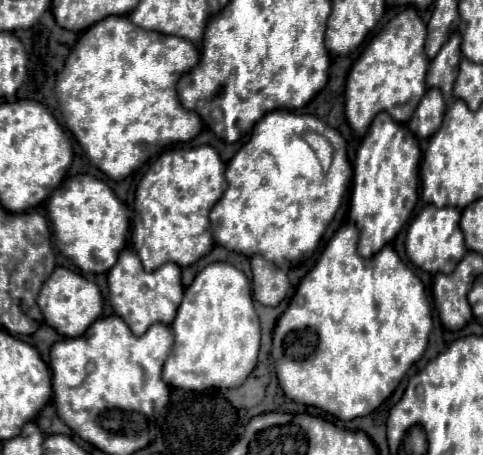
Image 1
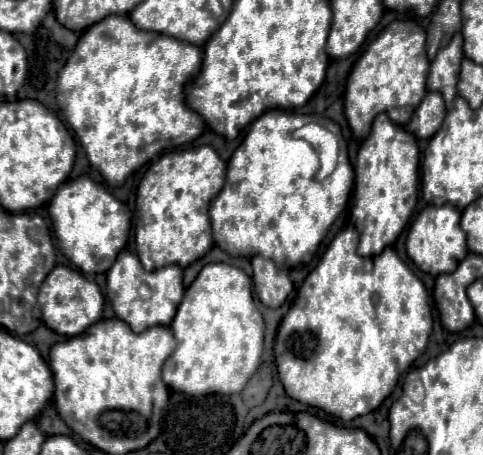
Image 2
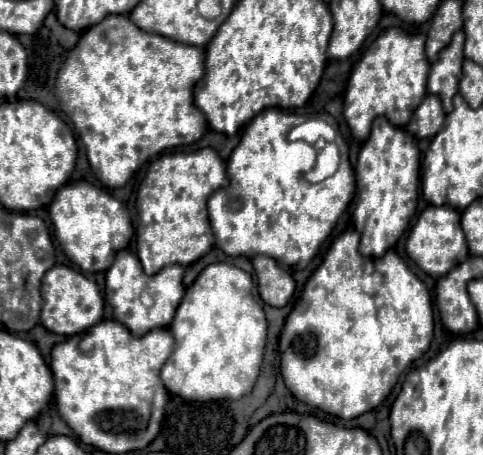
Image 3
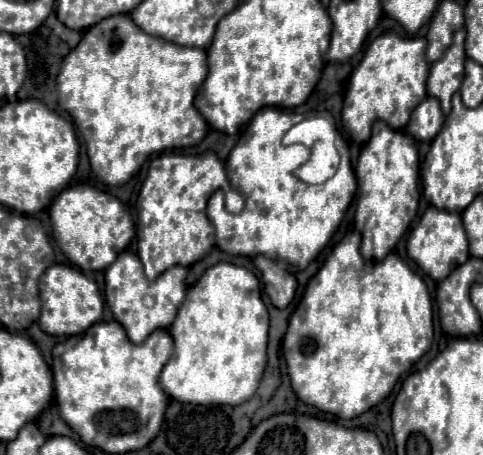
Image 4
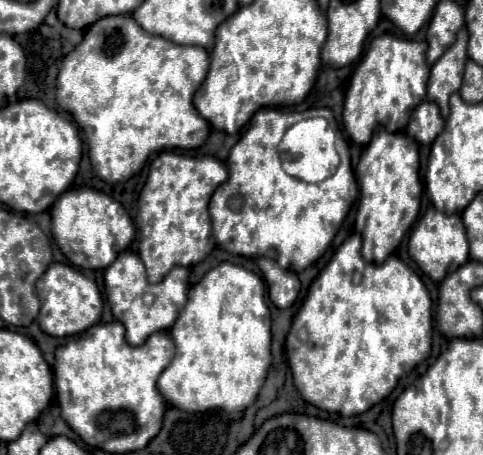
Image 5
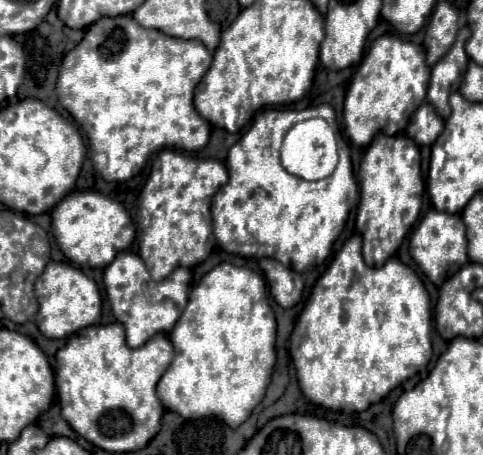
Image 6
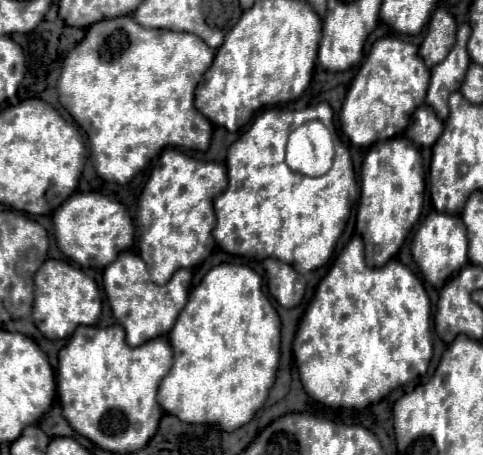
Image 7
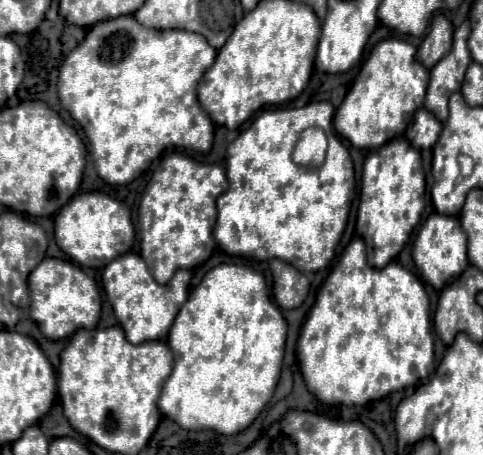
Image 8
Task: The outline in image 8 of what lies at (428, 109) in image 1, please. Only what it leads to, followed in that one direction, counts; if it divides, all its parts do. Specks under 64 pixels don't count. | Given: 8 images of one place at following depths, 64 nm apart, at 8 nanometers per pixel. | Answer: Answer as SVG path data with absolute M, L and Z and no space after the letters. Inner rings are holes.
M420 108L416 112L412 126L406 130L406 138L416 146L416 148L432 148L442 132L442 122L432 116L426 108Z

